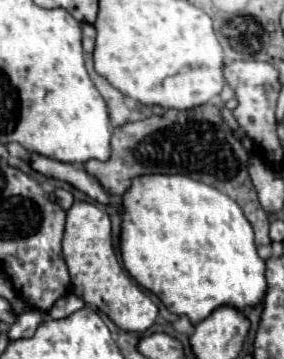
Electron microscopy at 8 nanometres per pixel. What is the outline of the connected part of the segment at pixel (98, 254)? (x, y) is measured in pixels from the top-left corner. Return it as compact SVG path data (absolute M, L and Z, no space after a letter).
M76 201L66 213L66 229L62 239L62 255L70 271L72 291L106 313L120 329L142 333L154 325L158 317L156 303L140 289L140 285L122 269L110 235L108 213L86 201Z

